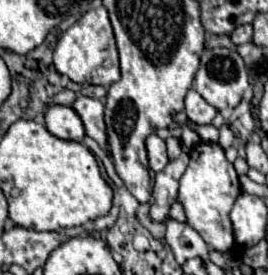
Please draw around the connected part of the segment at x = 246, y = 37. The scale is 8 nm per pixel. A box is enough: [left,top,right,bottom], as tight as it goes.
[230,24,252,46]

